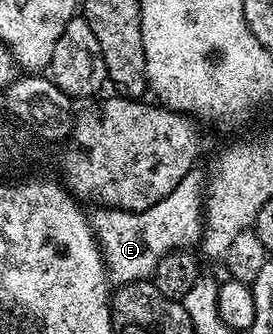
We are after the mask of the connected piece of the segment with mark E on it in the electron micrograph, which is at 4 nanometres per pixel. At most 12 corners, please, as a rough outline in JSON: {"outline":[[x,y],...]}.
{"outline":[[191,172],[152,208],[102,208],[92,233],[111,283],[141,282],[200,234]]}

